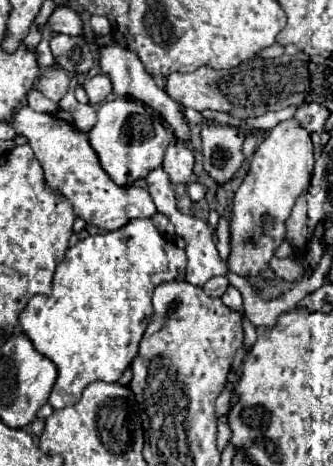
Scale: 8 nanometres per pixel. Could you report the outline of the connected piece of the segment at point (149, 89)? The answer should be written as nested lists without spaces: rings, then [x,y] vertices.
[[[111,45],[107,49],[99,49],[101,51],[101,69],[105,75],[109,75],[111,83],[113,83],[113,93],[115,95],[125,95],[137,101],[143,101],[145,105],[153,107],[157,113],[161,113],[161,117],[169,123],[169,127],[173,129],[175,137],[181,141],[189,141],[191,131],[189,131],[189,123],[185,121],[183,113],[181,113],[181,105],[177,101],[173,101],[163,89],[159,89],[153,81],[153,77],[143,69],[143,63],[139,61],[139,57],[135,57],[135,53],[131,53],[129,49],[123,49],[119,45]]]

